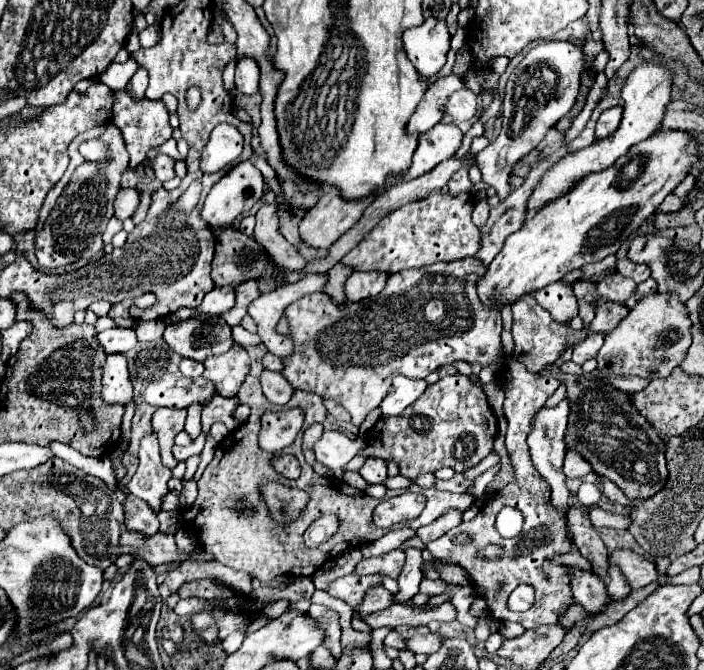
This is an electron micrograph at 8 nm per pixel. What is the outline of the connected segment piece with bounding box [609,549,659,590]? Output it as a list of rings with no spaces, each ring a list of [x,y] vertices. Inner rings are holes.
[[[614,550],[609,555],[609,562],[619,566],[633,590],[639,590],[651,582],[659,582],[655,564],[631,550]]]

